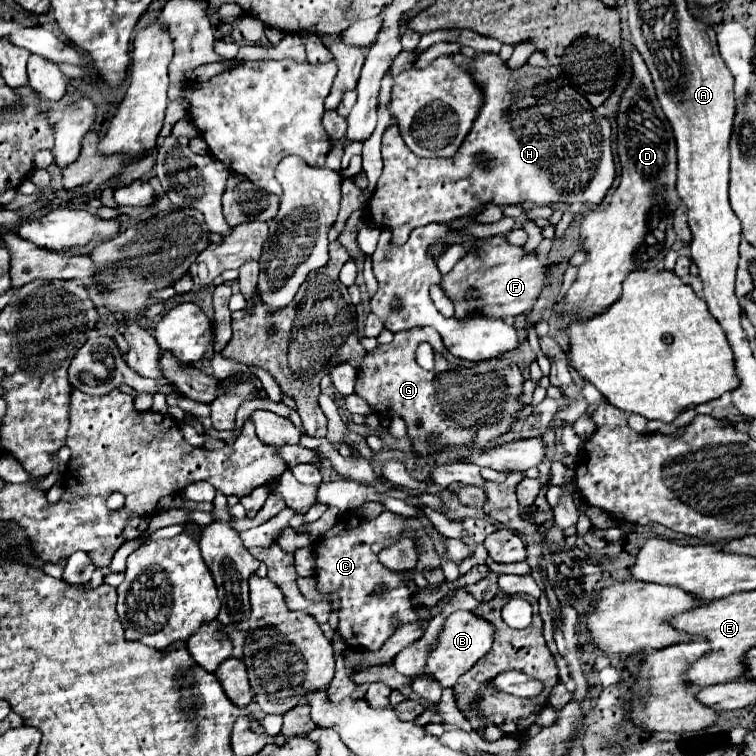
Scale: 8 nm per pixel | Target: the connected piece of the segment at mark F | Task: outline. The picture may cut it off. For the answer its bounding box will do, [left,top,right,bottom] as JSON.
[442,235,550,317]

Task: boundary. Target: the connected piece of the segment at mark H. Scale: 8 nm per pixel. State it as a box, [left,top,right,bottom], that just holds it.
[364,53,614,245]

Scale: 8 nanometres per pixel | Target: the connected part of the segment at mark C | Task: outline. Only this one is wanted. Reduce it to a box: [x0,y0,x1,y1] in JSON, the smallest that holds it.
[314,507,442,649]

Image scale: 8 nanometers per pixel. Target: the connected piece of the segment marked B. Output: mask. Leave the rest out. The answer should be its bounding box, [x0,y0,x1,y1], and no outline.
[424,611,494,687]

